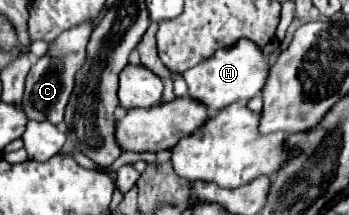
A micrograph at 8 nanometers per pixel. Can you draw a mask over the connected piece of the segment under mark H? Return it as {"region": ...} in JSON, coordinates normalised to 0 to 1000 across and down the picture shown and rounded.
{"region":[[[688,181],[659,228],[625,228],[602,274],[590,274],[533,330],[539,451],[590,488],[596,526],[613,535],[619,516],[642,507],[648,488],[659,488],[670,470],[705,479],[728,442],[739,442],[762,386],[768,321],[774,321],[774,302],[762,293],[751,228],[734,219],[711,181]]]}

